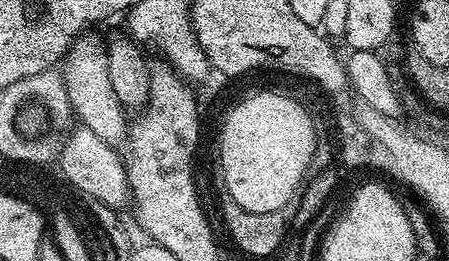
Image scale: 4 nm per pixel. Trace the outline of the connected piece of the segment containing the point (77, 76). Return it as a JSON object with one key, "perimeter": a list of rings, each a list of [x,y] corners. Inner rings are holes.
{"perimeter":[[[96,31],[80,33],[73,41],[65,58],[59,65],[59,74],[64,81],[64,88],[67,89],[67,97],[72,114],[82,126],[91,129],[95,136],[102,138],[115,149],[121,148],[128,140],[128,120],[125,119],[125,108],[118,97],[115,96],[115,89],[111,86],[110,73],[107,68],[106,40],[100,37]]]}

